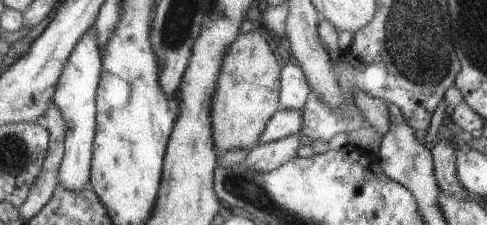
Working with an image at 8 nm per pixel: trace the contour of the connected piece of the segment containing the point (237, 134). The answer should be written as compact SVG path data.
M263 28L249 33L240 32L236 41L227 49L211 111L215 142L221 152L236 149L249 151L256 147L260 136L267 130L268 122L280 110L282 67L265 37L266 31Z

